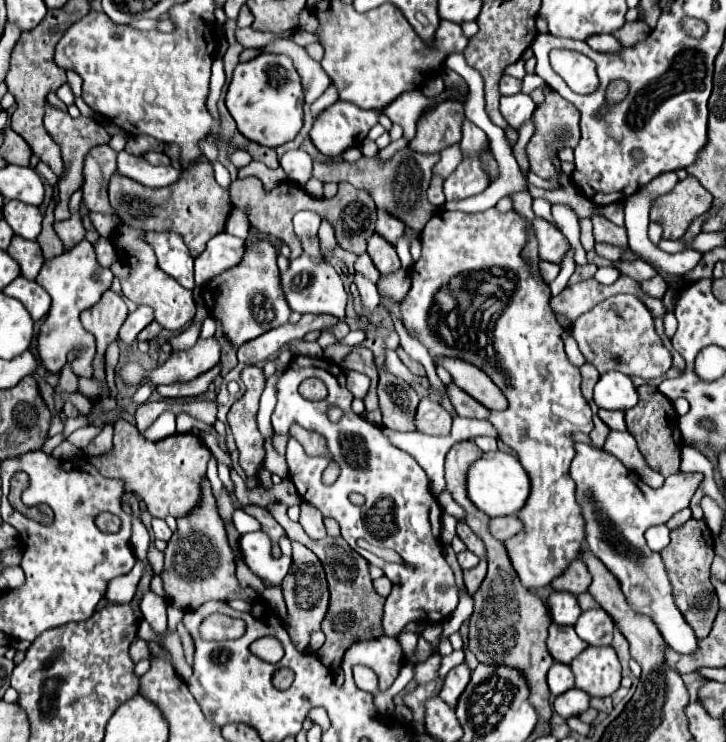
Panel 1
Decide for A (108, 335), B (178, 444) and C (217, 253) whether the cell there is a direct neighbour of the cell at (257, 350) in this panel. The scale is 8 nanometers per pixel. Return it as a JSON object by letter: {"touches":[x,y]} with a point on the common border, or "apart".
{"A":"apart","B":"apart","C":"apart"}

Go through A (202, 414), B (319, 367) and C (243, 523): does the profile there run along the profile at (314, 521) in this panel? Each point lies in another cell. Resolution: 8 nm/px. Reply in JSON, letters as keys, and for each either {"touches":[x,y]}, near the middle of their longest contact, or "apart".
{"A":"apart","B":{"touches":[314,507]},"C":"apart"}

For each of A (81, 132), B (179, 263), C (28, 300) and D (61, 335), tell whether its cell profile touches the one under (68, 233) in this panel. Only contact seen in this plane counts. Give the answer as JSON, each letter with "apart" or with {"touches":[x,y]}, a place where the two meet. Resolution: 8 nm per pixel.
{"A":{"touches":[68,208]},"B":"apart","C":"apart","D":{"touches":[75,244]}}

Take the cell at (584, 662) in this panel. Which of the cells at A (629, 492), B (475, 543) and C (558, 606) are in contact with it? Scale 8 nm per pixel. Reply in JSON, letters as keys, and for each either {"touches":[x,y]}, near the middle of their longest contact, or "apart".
{"A":"apart","B":"apart","C":"apart"}

